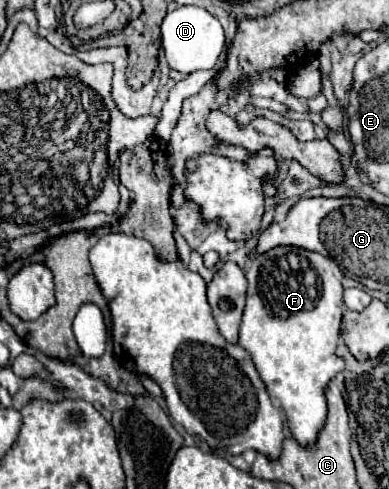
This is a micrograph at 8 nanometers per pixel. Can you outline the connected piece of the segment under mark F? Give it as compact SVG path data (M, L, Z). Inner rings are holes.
M278 246L264 254L258 254L246 270L248 290L238 344L250 352L270 398L274 398L280 408L286 410L292 436L298 440L300 446L312 446L318 440L328 414L326 388L330 380L344 370L344 360L334 354L344 312L344 288L340 284L338 272L340 270L332 258L324 258L318 252L296 246Z

